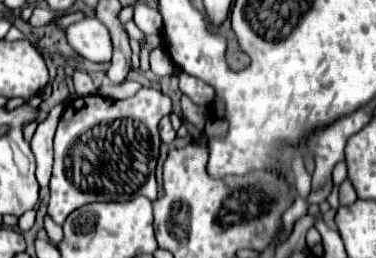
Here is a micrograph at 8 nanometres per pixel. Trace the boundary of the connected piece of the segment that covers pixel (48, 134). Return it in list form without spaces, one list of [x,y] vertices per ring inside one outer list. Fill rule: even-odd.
[[[63,104],[55,106],[49,112],[49,116],[37,126],[37,132],[31,140],[31,150],[37,160],[37,182],[43,190],[49,188],[51,166],[53,166],[53,134],[55,134],[61,114],[63,114]]]

